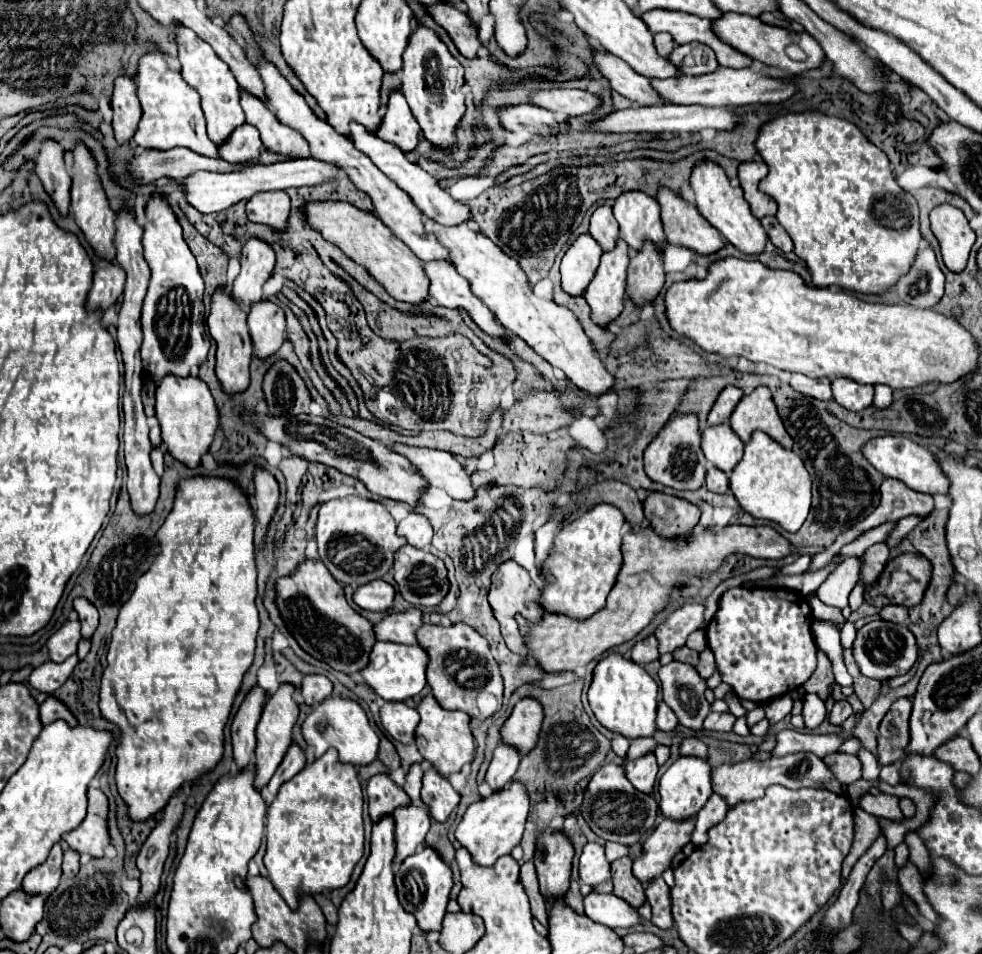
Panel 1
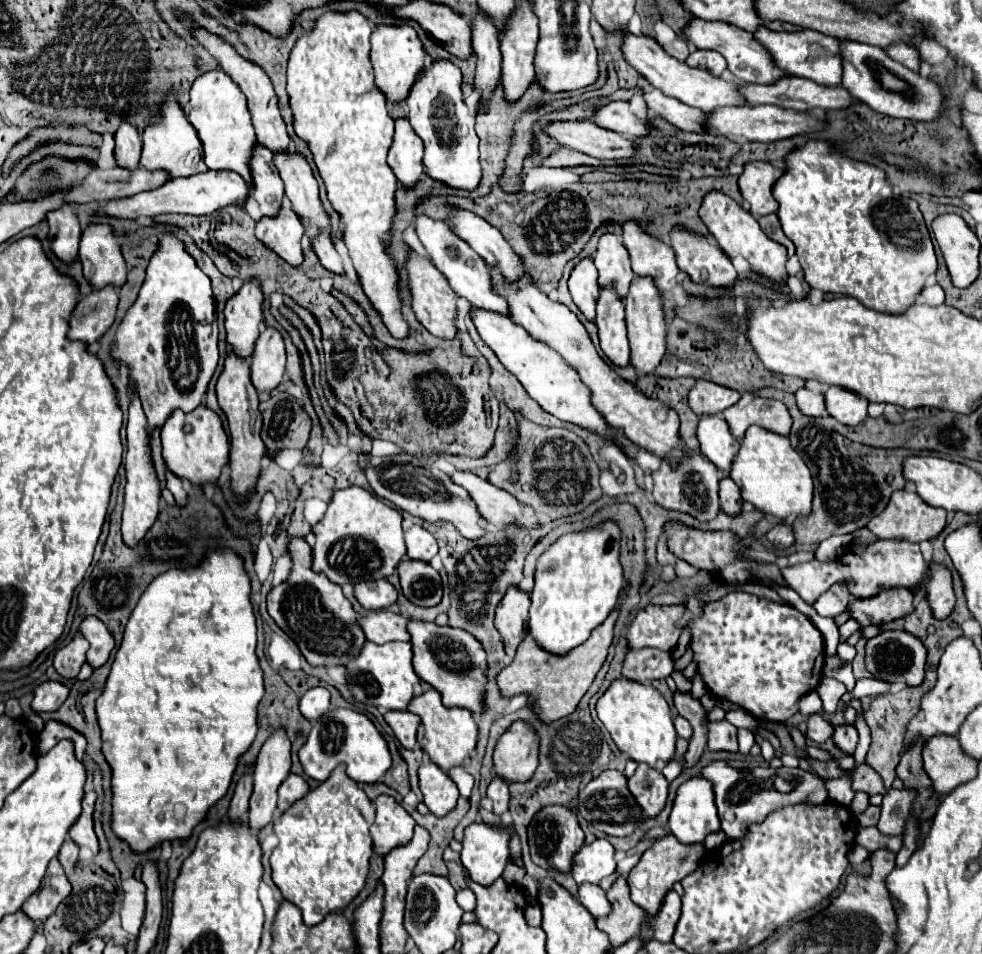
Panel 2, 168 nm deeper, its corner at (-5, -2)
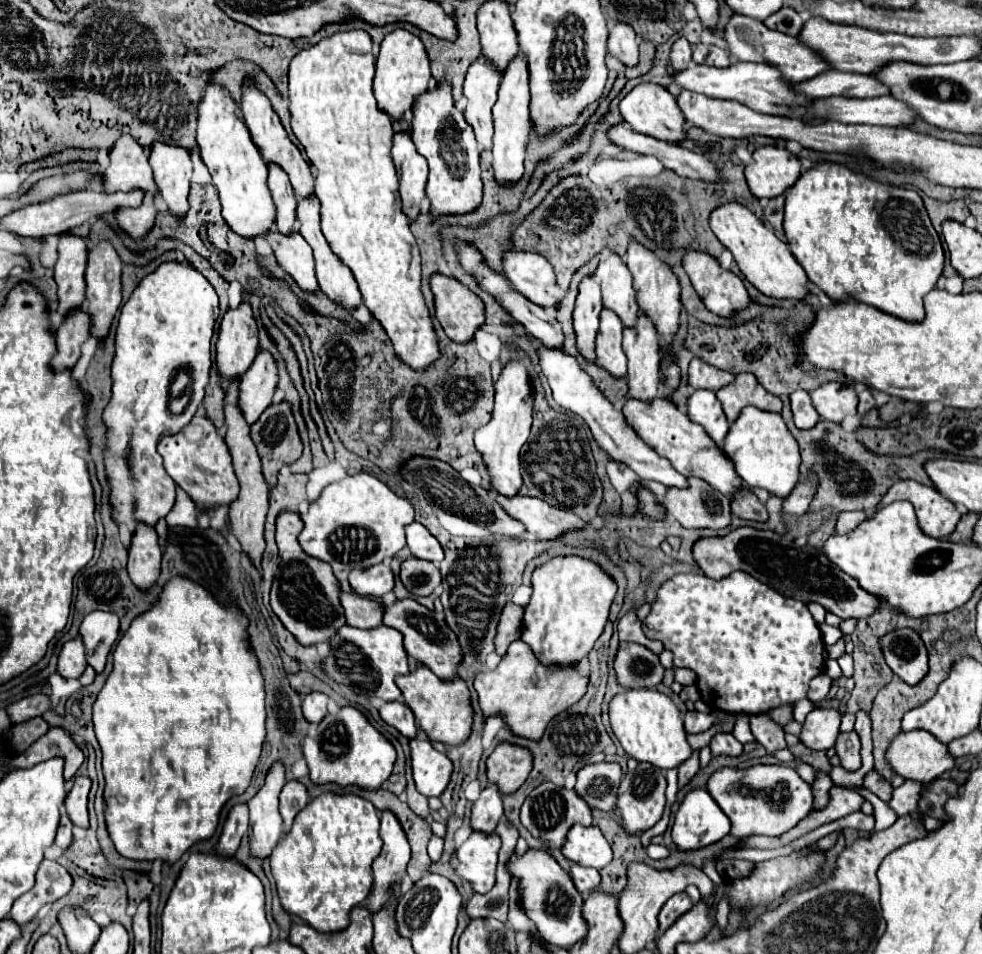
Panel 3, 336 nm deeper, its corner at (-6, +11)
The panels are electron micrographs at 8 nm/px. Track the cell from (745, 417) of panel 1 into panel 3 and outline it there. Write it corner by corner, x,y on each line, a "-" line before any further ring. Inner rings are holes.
738,373
732,383
716,391
716,397
720,399
730,423
738,417
740,409
744,409
746,405
754,405
762,411
774,413
780,413
782,409
782,401
776,395
770,395
752,373

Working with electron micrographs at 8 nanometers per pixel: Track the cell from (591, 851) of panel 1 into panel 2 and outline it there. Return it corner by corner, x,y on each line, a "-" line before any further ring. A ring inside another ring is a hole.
595,840
589,846
583,846
577,852
573,862
573,878
577,884
599,884
605,876
611,876
615,870
615,848
605,840

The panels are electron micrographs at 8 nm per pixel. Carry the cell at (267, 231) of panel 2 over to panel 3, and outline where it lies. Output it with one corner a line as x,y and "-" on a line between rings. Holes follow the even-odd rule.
270,231
266,241
270,243
278,265
296,281
296,285
306,293
316,293
318,281
310,245
300,235
282,235
278,231

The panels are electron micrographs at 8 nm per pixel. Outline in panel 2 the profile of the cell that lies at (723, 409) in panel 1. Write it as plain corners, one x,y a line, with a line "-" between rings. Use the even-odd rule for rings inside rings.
699,380
689,392
689,406
699,416
717,416
729,406
733,406
739,398
741,394
737,390
717,386
715,382

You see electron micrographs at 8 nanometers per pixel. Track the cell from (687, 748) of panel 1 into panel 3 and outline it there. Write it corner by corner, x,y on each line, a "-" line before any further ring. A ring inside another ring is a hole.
754,765
750,769
720,769
708,781
708,793
732,821
732,837
780,837
812,811
810,785
788,765

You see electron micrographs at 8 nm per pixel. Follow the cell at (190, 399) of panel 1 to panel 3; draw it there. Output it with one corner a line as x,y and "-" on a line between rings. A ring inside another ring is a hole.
194,417
178,435
168,435
158,443
158,453
164,459
166,473
182,487
196,503
198,511
210,511
220,505
230,505
238,497
238,481
230,463
230,453
216,427
206,417

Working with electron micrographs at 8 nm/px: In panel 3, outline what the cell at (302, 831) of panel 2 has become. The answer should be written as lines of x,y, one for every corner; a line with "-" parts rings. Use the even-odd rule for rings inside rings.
334,793
312,799
270,857
282,909
316,931
336,933
348,927
350,911
368,897
372,887
372,861
382,849
378,827
378,811
366,799

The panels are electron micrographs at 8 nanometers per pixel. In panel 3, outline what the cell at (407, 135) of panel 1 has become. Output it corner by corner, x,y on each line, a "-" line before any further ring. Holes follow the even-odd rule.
396,133
394,147
392,147
392,161
396,165
398,179
400,179
398,191
402,199
402,211
412,223
416,221
424,201
424,189
428,181
426,159
418,155
408,133

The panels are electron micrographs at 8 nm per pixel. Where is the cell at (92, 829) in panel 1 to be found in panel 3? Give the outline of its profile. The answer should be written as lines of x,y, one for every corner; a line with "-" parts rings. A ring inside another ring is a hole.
74,777
74,785
66,795
66,813
70,821
82,829
88,829
88,793
90,793
90,779
88,777

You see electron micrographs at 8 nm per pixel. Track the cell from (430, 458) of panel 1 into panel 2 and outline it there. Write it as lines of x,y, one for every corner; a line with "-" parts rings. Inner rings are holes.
463,470
453,472
451,480
455,484
461,484
469,492
473,502
477,504
479,514
491,526
503,528
511,522
517,522
517,524
525,524
525,526
533,528
539,524
539,518
535,516
535,512
531,508
523,510
509,492
493,486
489,480
483,480
479,476
475,476
471,472
463,472

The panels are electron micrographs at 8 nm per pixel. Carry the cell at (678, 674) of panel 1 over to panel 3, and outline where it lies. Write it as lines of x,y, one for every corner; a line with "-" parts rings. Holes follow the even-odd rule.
694,751
694,755
686,763
682,763
682,767
678,767
678,787
680,789
686,787
694,779
698,769
700,769
700,759
698,759
698,751

